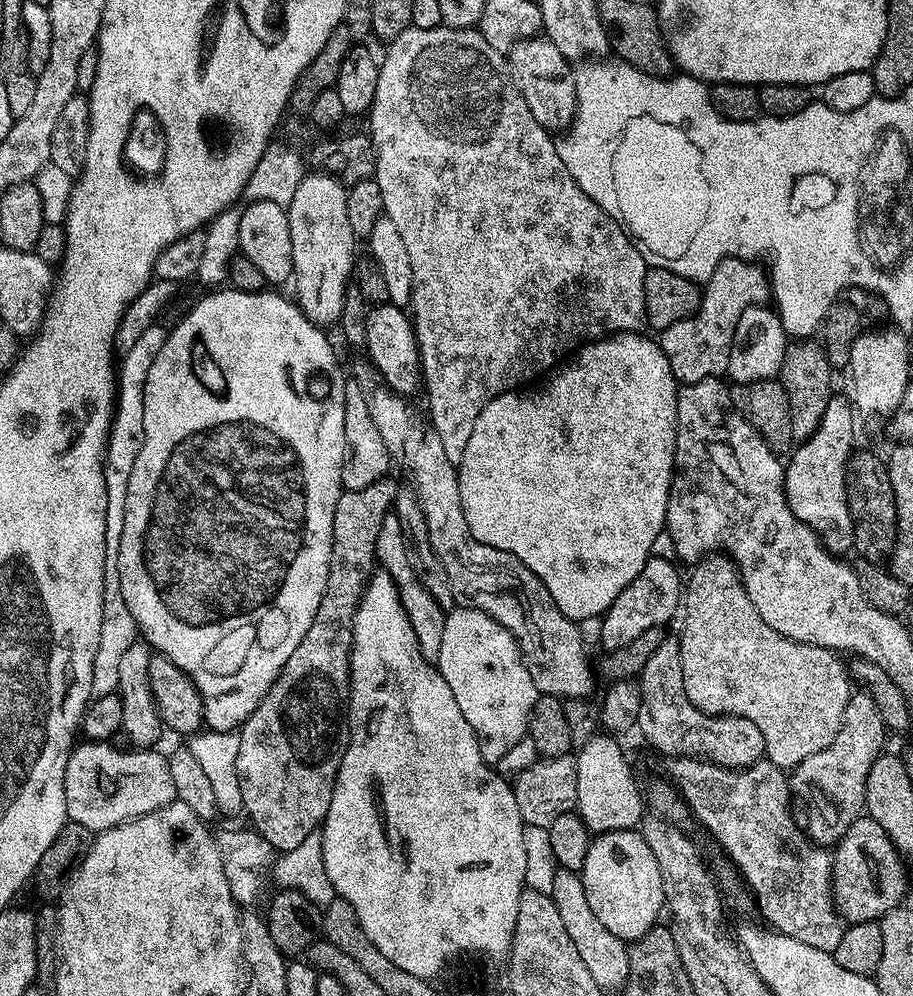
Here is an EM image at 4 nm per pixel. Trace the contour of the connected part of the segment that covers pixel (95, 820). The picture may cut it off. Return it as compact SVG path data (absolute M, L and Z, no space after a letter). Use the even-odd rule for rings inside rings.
M83 741L73 749L64 772L68 819L99 834L114 825L157 812L177 801L169 762L157 749L116 750L107 741Z

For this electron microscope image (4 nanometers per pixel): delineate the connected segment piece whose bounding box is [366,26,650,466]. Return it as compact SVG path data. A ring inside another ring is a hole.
M409 26L387 48L388 53L380 60L378 90L374 94L372 110L366 116L369 128L367 131L376 148L374 178L378 182L378 190L382 190L384 215L390 218L390 222L394 222L394 226L398 226L398 234L410 254L410 315L420 351L422 388L423 391L428 391L426 416L442 442L442 450L446 450L446 458L459 466L466 454L466 442L470 442L474 422L478 422L478 414L482 414L482 410L486 410L486 406L494 398L504 392L517 391L535 376L543 377L561 363L560 356L567 357L585 344L614 336L617 332L640 332L647 325L646 274L650 266L640 253L637 241L629 235L624 225L610 218L610 214L599 208L585 194L582 186L578 186L578 182L570 178L570 170L566 170L556 149L557 141L551 140L544 129L549 128L550 131L559 133L567 129L576 118L574 68L560 53L558 46L554 46L554 42L543 35L533 36L531 40L519 40L505 56L505 53L494 50L494 46L490 46L490 42L486 42L486 38L482 38L478 30L443 26L434 30L422 30Z

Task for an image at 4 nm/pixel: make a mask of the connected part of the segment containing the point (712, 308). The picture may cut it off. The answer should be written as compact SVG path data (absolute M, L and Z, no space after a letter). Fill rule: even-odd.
M726 258L703 285L700 308L688 320L659 333L660 349L670 362L670 370L681 385L702 382L706 378L723 377L728 370L734 330L746 310L764 306L770 300L770 277L759 263Z

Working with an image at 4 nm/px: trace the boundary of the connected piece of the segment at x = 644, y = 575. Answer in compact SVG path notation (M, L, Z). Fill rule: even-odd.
M653 554L642 566L638 578L614 598L614 602L604 613L602 622L602 638L599 647L605 653L618 650L619 647L626 646L626 642L634 642L638 634L643 634L651 628L659 628L667 625L667 620L672 615L677 615L678 609L682 604L682 572L675 568L664 556Z

